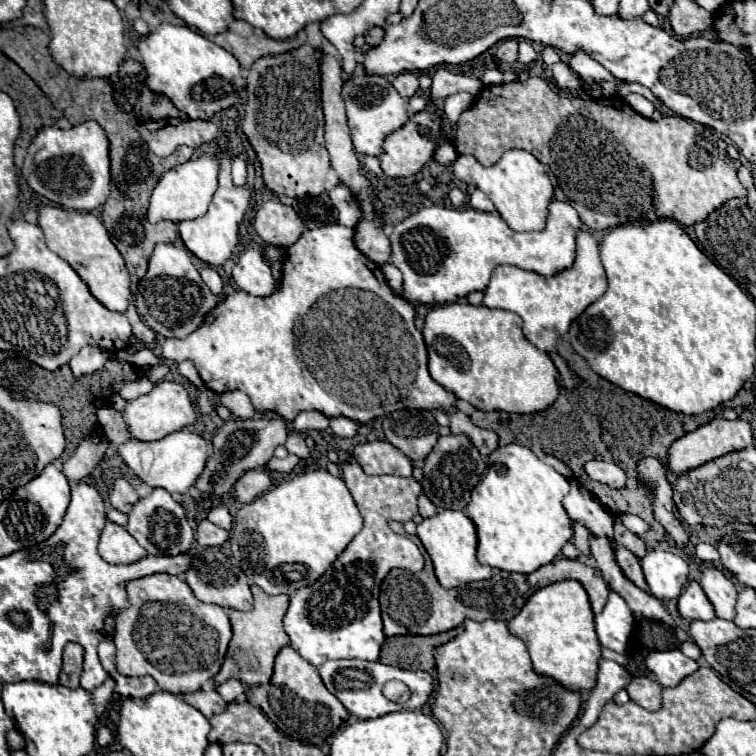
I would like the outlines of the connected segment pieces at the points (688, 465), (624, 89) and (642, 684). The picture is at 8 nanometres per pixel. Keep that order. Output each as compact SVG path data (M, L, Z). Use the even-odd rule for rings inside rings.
M716 417L714 421L698 427L696 431L692 431L692 433L680 437L676 443L672 443L672 447L668 451L668 463L666 465L670 467L670 473L684 475L690 469L696 469L696 467L700 467L700 465L704 465L708 461L714 461L714 459L718 459L722 455L746 449L748 445L752 447L754 445L752 439L754 439L752 437L752 427L750 427L748 421L742 421L742 419L726 421L722 417Z
M618 81L616 87L620 87L620 97L626 97L628 93L640 93L640 95L644 95L646 99L650 99L652 103L658 101L658 99L652 95L652 91L650 91L648 87L644 87L644 85L640 85L640 83L624 83L624 81Z
M636 677L626 687L632 701L648 711L662 709L662 685L650 677Z

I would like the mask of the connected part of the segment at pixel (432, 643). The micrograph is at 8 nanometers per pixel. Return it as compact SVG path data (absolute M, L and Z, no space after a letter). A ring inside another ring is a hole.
M456 627L438 635L394 635L386 637L382 651L380 651L380 661L394 665L394 667L404 667L412 671L434 671L434 647L448 643L456 635L460 635L464 629Z

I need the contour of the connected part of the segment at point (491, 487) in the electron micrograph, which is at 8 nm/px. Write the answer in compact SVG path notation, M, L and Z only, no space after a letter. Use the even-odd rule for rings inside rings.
M510 443L498 447L486 461L486 473L474 487L468 515L478 531L478 561L500 571L510 573L534 573L542 565L552 563L552 559L562 551L564 543L572 539L572 521L562 507L564 495L570 491L570 483L554 467L542 463L528 447Z

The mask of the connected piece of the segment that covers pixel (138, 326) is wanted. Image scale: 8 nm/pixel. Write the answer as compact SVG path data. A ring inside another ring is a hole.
M128 307L126 317L128 317L130 325L132 325L132 335L134 335L140 343L144 343L146 347L152 347L152 345L156 343L156 333L154 333L154 331L140 319L136 307Z

